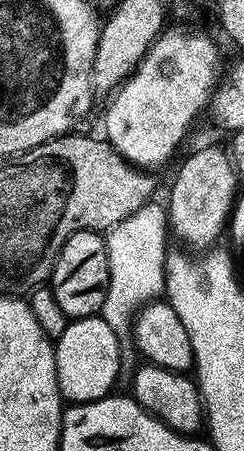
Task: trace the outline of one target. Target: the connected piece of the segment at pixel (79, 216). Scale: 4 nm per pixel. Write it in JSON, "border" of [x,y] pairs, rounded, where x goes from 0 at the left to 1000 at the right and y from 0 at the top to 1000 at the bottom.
{"border":[[[287,290],[262,304],[217,304],[139,328],[152,348],[234,344],[250,361],[266,353],[266,375],[307,384],[307,424],[266,441],[242,486],[242,508],[279,525],[344,508],[451,512],[590,457],[619,437],[611,401],[594,395],[607,390],[484,344],[439,310],[402,304],[328,304],[311,290]]]}

